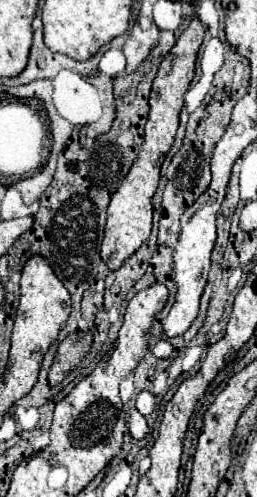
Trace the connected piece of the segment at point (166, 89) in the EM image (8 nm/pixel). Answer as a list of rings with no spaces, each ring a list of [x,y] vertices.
[[[193,18],[191,24],[183,30],[177,44],[171,48],[171,52],[163,58],[159,64],[159,72],[153,80],[151,98],[149,98],[149,120],[145,124],[145,142],[125,176],[123,184],[117,188],[117,192],[111,196],[111,204],[107,208],[107,226],[105,226],[105,238],[101,244],[101,258],[109,266],[109,270],[117,270],[151,234],[153,224],[153,204],[151,198],[159,184],[159,170],[163,164],[163,156],[171,150],[173,138],[177,134],[179,126],[179,112],[183,108],[183,96],[195,76],[195,62],[199,46],[205,38],[205,26],[199,18]]]

